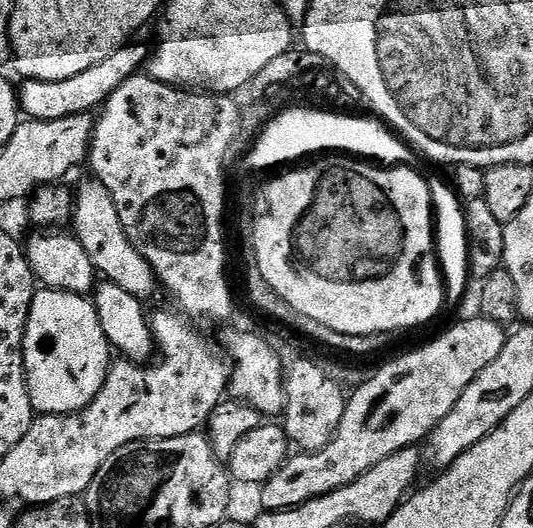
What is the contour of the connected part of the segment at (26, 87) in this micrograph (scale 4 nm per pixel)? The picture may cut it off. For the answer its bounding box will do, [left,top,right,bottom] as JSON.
[18,43,151,121]

